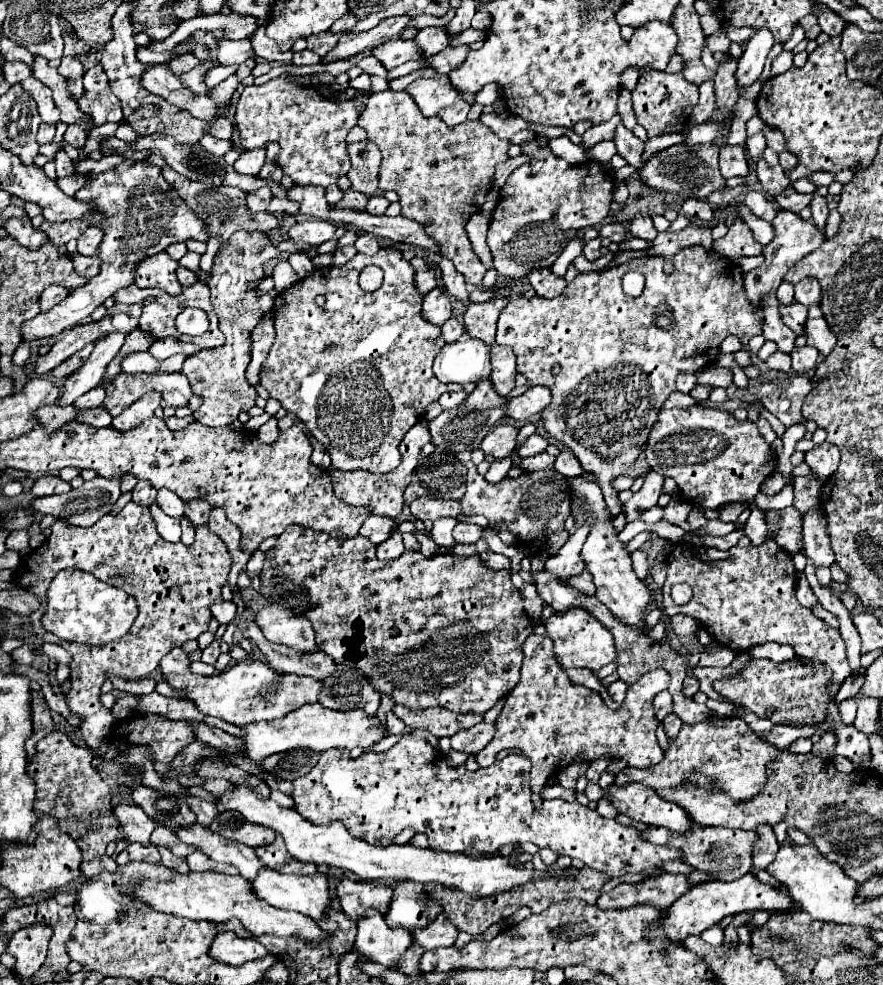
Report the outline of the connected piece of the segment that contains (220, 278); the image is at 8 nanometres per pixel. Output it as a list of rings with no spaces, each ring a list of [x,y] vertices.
[[[234,232],[230,240],[220,248],[218,256],[214,258],[214,268],[210,272],[208,288],[212,292],[210,302],[214,306],[219,319],[219,327],[226,342],[212,350],[200,350],[194,356],[188,356],[182,372],[186,374],[192,392],[202,396],[202,406],[192,414],[204,426],[226,426],[236,420],[240,412],[248,412],[258,394],[254,386],[248,384],[245,372],[250,362],[250,334],[258,318],[268,312],[274,304],[278,292],[268,292],[258,296],[258,284],[264,278],[264,264],[270,260],[284,260],[288,258],[286,252],[280,252],[272,246],[268,234],[264,232]]]

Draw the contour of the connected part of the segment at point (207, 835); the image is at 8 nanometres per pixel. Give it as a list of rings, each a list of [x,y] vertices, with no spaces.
[[[202,824],[188,826],[188,828],[178,828],[174,832],[178,834],[178,838],[182,842],[198,846],[212,860],[226,862],[226,864],[238,868],[240,870],[240,876],[246,878],[246,880],[250,880],[250,882],[256,878],[256,874],[264,866],[250,846],[238,844],[234,840],[226,840],[226,838],[222,838],[216,832],[210,832]]]

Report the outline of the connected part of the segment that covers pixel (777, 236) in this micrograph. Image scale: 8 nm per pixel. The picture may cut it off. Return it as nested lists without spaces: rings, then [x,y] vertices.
[[[780,210],[776,214],[776,218],[772,220],[772,226],[774,226],[774,238],[768,246],[764,246],[764,256],[766,256],[766,262],[750,272],[744,274],[744,290],[746,290],[746,298],[750,300],[752,308],[756,314],[762,316],[762,298],[770,292],[774,292],[782,280],[784,280],[784,274],[798,262],[802,260],[804,256],[808,256],[810,252],[814,252],[822,242],[824,242],[824,234],[812,224],[812,222],[806,222],[802,220],[798,214],[790,212],[790,210]]]

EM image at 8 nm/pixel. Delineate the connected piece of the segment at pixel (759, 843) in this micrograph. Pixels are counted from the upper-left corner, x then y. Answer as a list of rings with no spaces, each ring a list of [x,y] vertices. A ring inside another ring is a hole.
[[[760,826],[760,830],[756,830],[758,840],[754,842],[754,850],[752,850],[752,858],[754,858],[754,866],[752,866],[752,874],[756,874],[758,870],[764,870],[778,854],[780,844],[776,842],[774,830],[770,826]]]

